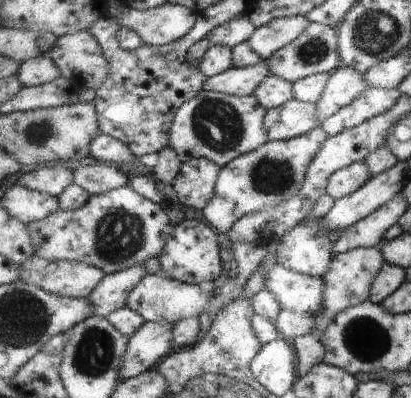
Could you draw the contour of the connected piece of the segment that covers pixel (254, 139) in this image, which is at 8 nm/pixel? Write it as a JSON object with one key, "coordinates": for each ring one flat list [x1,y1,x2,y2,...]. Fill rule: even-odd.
{"coordinates":[[205,88,175,116,171,146,178,151,184,163,204,157,221,167,228,166,235,158,250,154,271,141,265,123,268,111,256,94,241,97]]}

